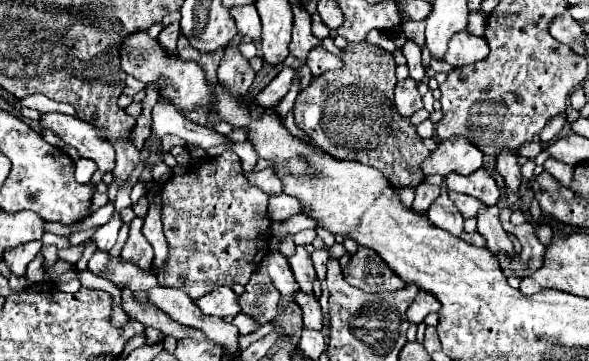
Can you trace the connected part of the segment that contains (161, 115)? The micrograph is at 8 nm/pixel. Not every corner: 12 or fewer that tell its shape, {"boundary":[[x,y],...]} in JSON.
{"boundary":[[170,103],[152,109],[152,135],[178,135],[202,149],[230,143]]}

